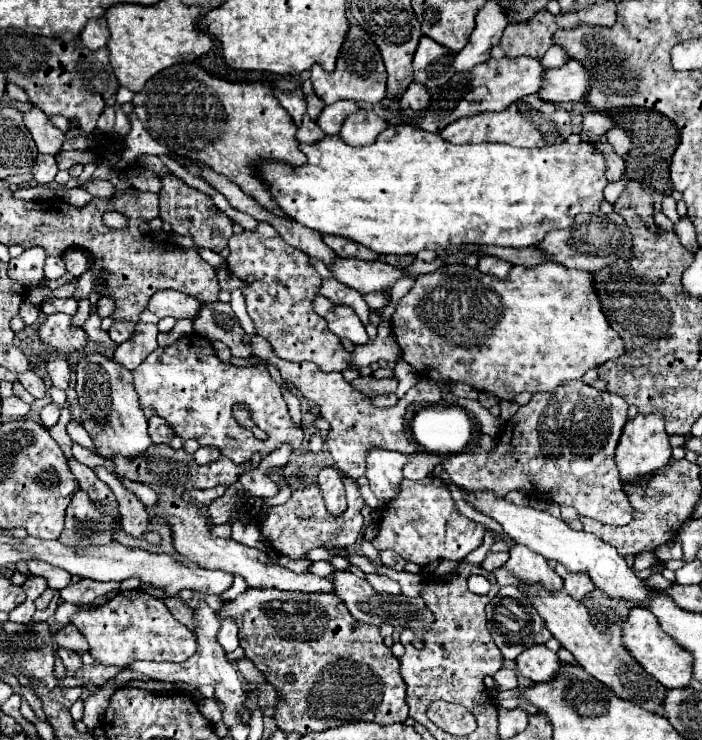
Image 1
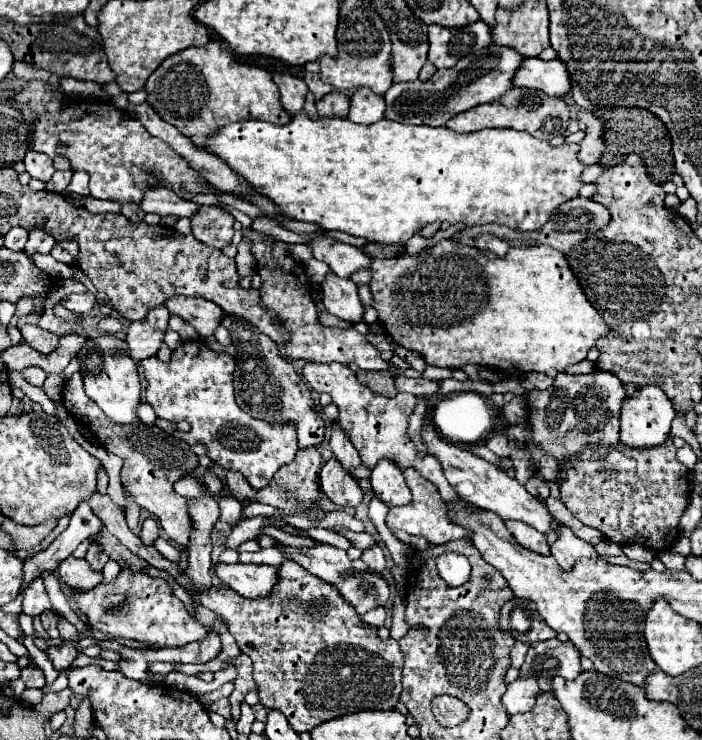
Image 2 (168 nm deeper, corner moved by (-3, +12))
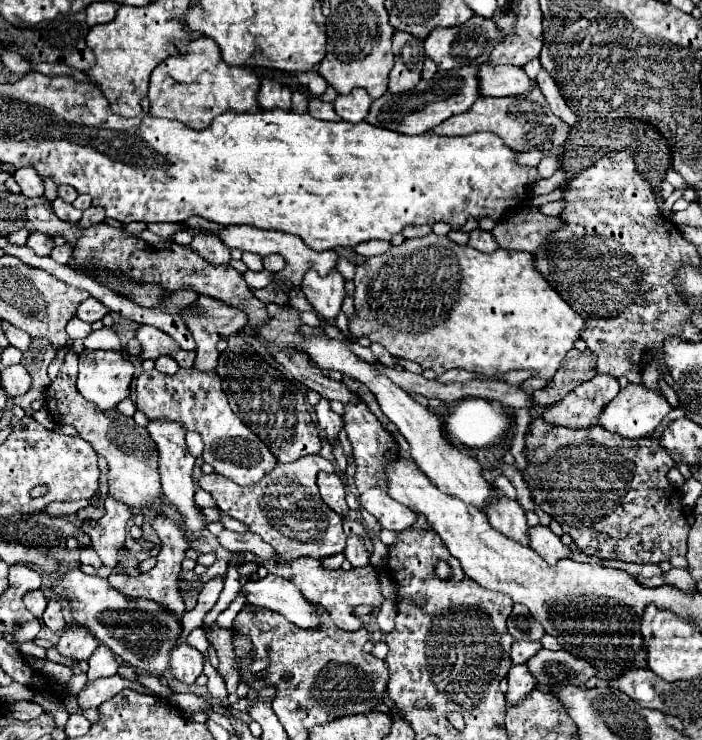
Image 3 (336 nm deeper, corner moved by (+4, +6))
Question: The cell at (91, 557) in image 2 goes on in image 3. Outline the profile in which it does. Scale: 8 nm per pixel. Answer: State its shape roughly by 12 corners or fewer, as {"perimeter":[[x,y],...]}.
{"perimeter":[[104,502],[98,526],[82,522],[104,566],[116,566],[132,508]]}

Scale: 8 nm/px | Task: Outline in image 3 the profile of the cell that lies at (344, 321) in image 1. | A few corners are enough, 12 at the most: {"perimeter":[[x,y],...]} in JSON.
{"perimeter":[[308,270],[302,292],[322,318],[336,318],[346,296],[336,270]]}

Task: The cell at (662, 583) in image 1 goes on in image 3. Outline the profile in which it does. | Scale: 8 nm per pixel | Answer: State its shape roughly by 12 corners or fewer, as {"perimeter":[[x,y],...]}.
{"perimeter":[[528,528],[530,548],[548,564],[572,556],[550,528]]}

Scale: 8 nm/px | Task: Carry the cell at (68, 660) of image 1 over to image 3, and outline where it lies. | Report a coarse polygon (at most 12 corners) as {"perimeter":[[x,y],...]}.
{"perimeter":[[50,600],[42,614],[44,626],[54,632],[66,628],[62,606]]}

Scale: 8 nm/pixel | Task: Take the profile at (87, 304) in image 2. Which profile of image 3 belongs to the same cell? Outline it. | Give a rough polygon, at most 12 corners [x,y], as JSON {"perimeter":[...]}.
{"perimeter":[[96,298],[78,306],[78,318],[84,322],[102,320],[110,310]]}

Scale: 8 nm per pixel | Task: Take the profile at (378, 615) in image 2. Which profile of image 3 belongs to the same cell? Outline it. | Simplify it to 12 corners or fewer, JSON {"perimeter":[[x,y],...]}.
{"perimeter":[[314,558],[276,564],[344,630],[362,628],[352,612],[384,598],[372,566],[324,570]]}

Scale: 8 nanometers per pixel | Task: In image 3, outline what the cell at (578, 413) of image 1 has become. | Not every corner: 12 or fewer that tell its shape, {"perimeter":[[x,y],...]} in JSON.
{"perimeter":[[596,374],[542,418],[556,426],[598,424],[618,396],[616,378]]}

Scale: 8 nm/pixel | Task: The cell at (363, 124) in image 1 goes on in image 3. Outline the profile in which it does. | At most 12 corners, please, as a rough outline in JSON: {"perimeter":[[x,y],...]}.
{"perimeter":[[362,88],[336,96],[334,110],[356,124],[366,118],[372,98]]}

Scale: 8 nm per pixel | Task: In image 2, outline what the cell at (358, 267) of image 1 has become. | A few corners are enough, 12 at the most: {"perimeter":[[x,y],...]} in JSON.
{"perimeter":[[317,236],[313,256],[341,278],[371,268],[357,246]]}

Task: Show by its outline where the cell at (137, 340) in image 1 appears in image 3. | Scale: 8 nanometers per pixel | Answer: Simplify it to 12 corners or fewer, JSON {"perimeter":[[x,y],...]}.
{"perimeter":[[140,326],[136,338],[144,348],[140,360],[174,358],[182,350],[154,326]]}

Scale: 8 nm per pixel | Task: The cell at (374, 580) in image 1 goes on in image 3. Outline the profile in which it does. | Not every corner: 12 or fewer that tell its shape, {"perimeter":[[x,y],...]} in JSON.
{"perimeter":[[360,536],[346,540],[344,556],[354,568],[368,564]]}

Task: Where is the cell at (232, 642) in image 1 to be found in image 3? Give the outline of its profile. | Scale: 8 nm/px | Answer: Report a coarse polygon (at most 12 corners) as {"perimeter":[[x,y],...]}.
{"perimeter":[[188,644],[170,652],[170,670],[194,684],[202,674],[202,654]]}

